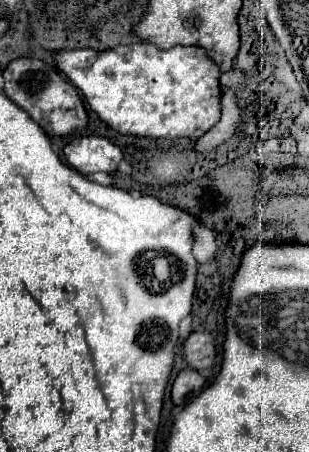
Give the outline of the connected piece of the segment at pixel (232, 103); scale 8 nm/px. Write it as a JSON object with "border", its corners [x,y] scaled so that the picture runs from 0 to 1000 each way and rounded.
{"border":[[[715,190],[715,217],[725,219],[715,219],[712,268],[641,308],[634,316],[641,338],[683,334],[761,296],[780,254],[764,215],[748,197]]]}

